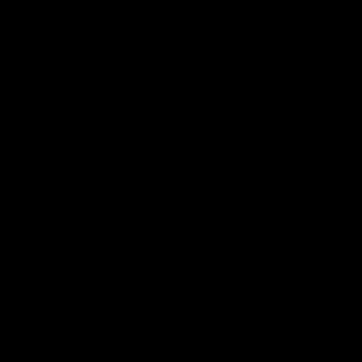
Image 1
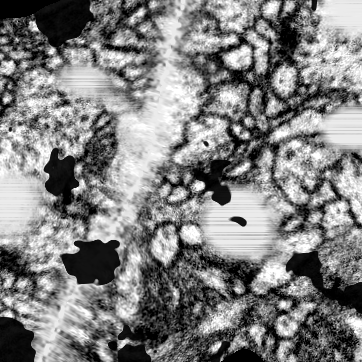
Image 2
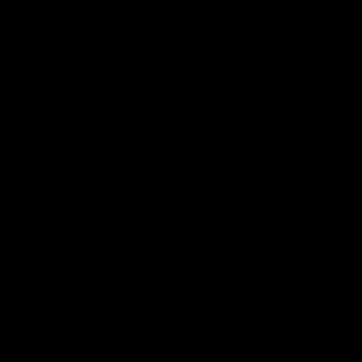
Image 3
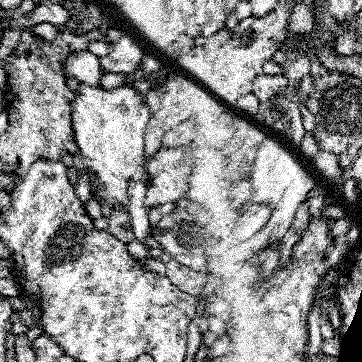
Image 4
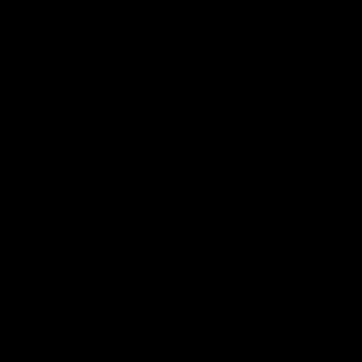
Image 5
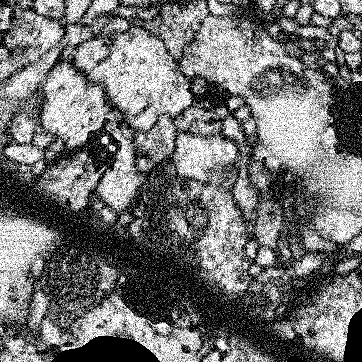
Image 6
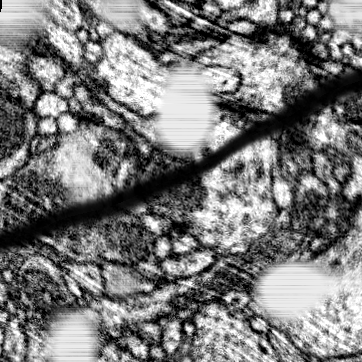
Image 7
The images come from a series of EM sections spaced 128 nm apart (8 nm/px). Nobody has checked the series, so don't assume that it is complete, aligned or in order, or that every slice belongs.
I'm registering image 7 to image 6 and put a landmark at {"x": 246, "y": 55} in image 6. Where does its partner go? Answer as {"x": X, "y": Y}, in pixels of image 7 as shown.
{"x": 265, "y": 74}

